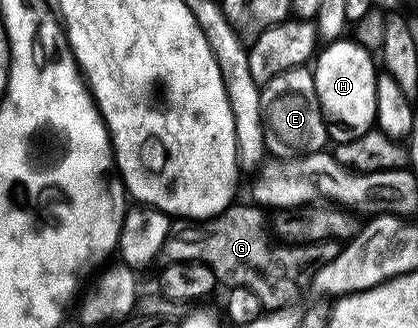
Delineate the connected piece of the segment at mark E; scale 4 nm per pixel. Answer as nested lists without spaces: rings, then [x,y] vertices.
[[[310,67],[290,68],[269,83],[262,85],[260,94],[260,121],[263,123],[264,146],[268,153],[275,155],[276,161],[293,160],[324,151],[328,147],[327,124],[323,120],[323,111],[315,89],[315,73]]]

